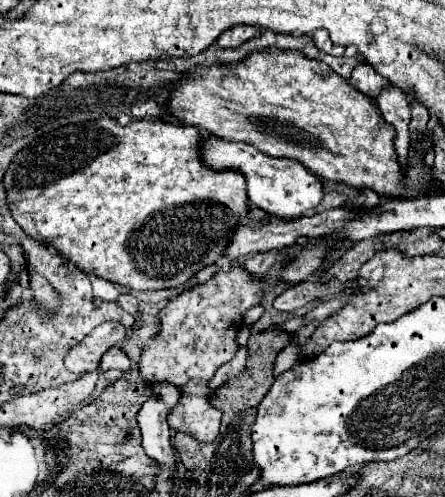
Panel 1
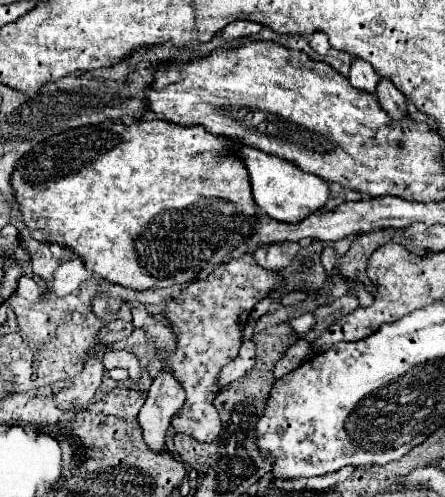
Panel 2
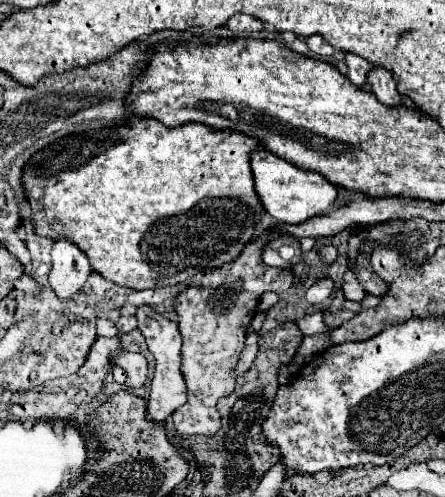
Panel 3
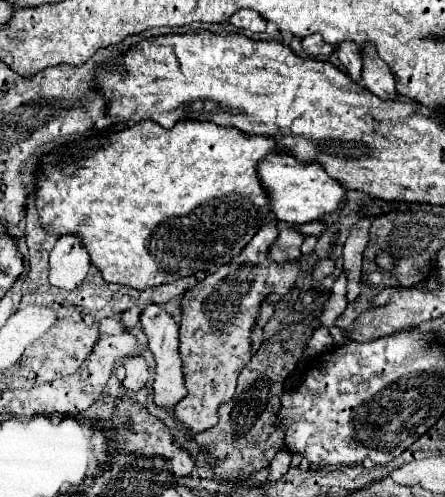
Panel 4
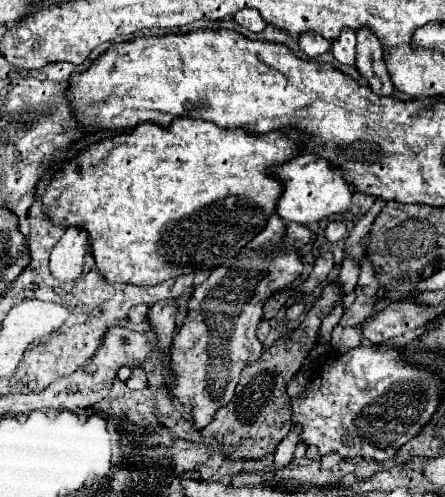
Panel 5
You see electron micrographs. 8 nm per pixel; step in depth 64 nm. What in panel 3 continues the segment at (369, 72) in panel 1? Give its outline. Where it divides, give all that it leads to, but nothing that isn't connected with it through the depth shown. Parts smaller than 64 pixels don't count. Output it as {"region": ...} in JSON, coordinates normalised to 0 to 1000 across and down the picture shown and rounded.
{"region":[[[773,105],[773,125],[782,133],[782,157],[800,173],[822,169],[822,145],[831,141],[831,125],[818,121],[813,113],[800,113],[791,105]]]}

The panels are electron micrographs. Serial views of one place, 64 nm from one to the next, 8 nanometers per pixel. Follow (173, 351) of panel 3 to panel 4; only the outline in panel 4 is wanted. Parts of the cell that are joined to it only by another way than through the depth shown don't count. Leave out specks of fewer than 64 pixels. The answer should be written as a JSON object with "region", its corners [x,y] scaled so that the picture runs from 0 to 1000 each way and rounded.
{"region":[[[337,612],[319,624],[315,636],[315,652],[319,664],[328,668],[337,692],[333,700],[342,704],[346,720],[351,720],[351,765],[346,765],[346,809],[355,817],[369,821],[387,821],[391,813],[400,813],[418,785],[413,785],[413,765],[409,765],[409,736],[404,736],[404,716],[400,716],[400,656],[391,648],[391,640],[373,628],[373,620],[364,612]]]}

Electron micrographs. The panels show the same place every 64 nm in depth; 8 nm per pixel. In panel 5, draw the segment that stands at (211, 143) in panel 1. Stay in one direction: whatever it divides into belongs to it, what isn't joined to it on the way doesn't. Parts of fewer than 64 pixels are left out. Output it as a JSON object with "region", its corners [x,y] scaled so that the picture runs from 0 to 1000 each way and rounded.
{"region":[[[674,310],[661,322],[643,326],[634,338],[620,338],[616,346],[638,366],[638,390],[629,394],[620,427],[643,447],[656,443],[697,455],[746,431],[773,431],[791,410],[796,378],[773,358],[773,342],[746,334],[746,326],[728,322],[724,314]]]}

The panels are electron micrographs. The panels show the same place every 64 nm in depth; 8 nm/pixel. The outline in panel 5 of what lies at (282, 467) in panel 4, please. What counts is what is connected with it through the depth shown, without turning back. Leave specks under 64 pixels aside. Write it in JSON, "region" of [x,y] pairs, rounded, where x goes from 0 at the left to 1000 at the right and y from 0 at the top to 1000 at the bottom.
{"region":[[[656,861],[647,869],[647,877],[625,893],[620,909],[616,909],[616,934],[620,938],[643,938],[652,926],[656,926],[656,913],[661,913],[661,901],[665,901],[665,861]]]}

